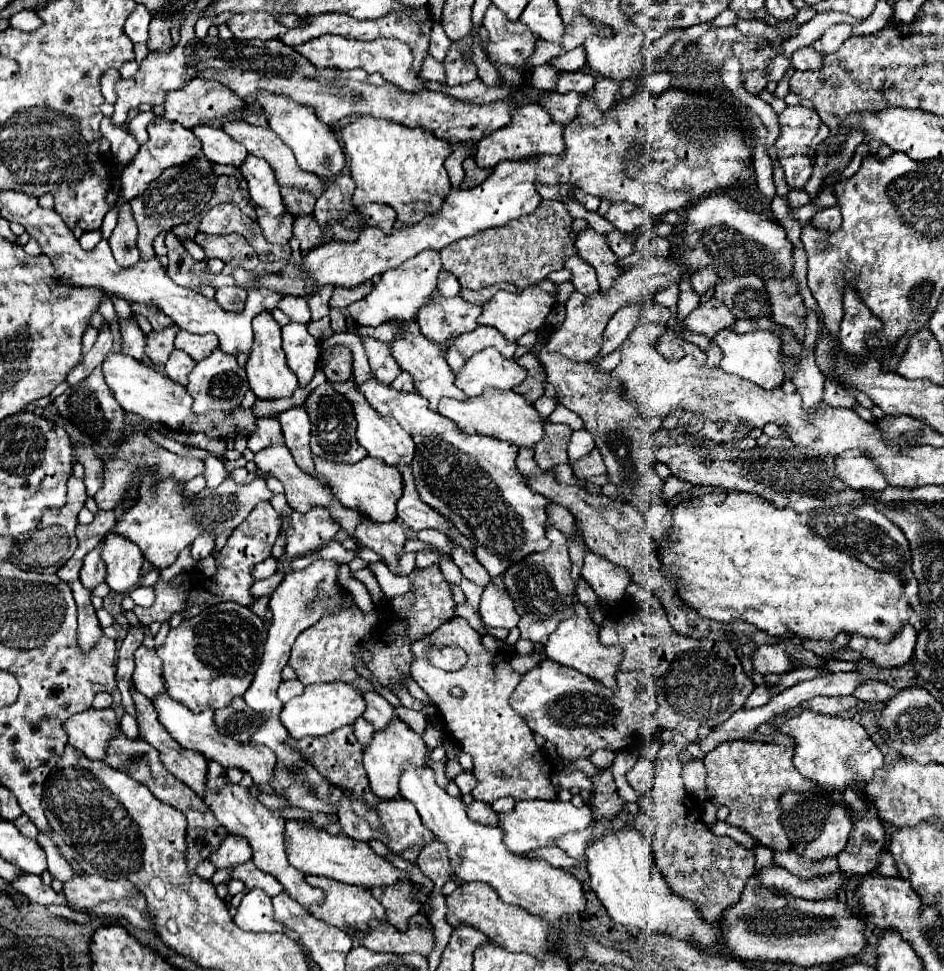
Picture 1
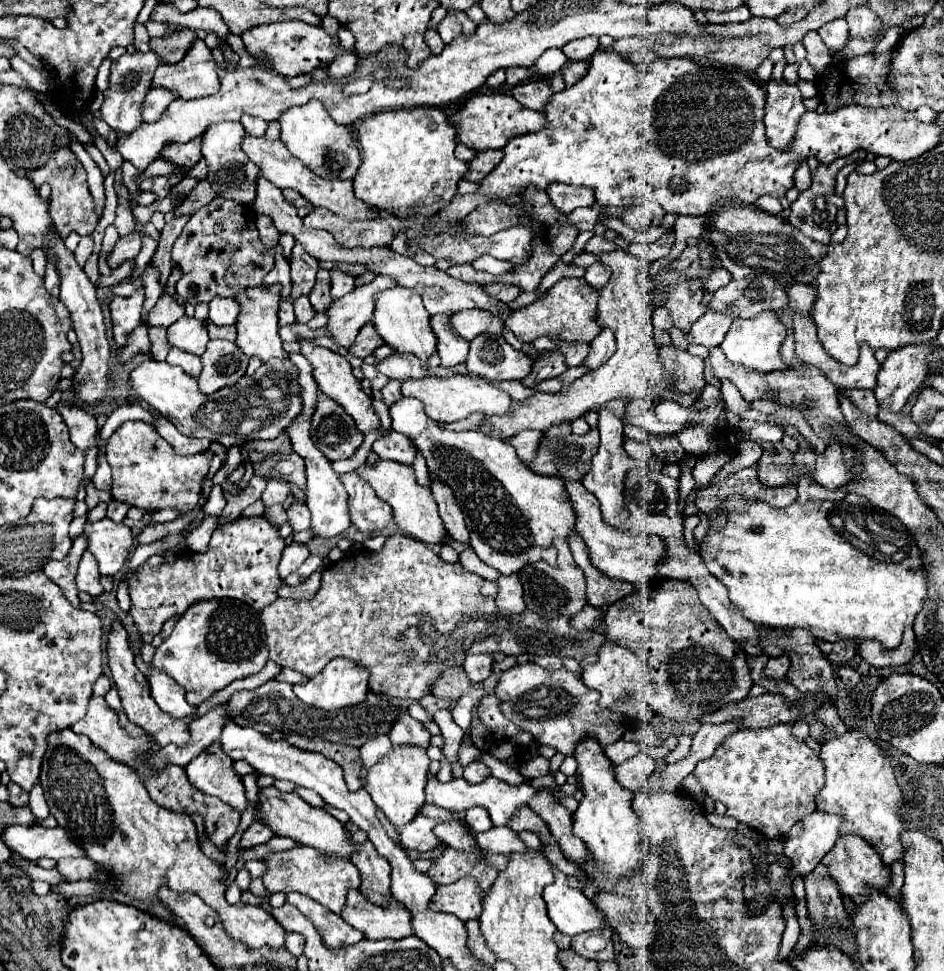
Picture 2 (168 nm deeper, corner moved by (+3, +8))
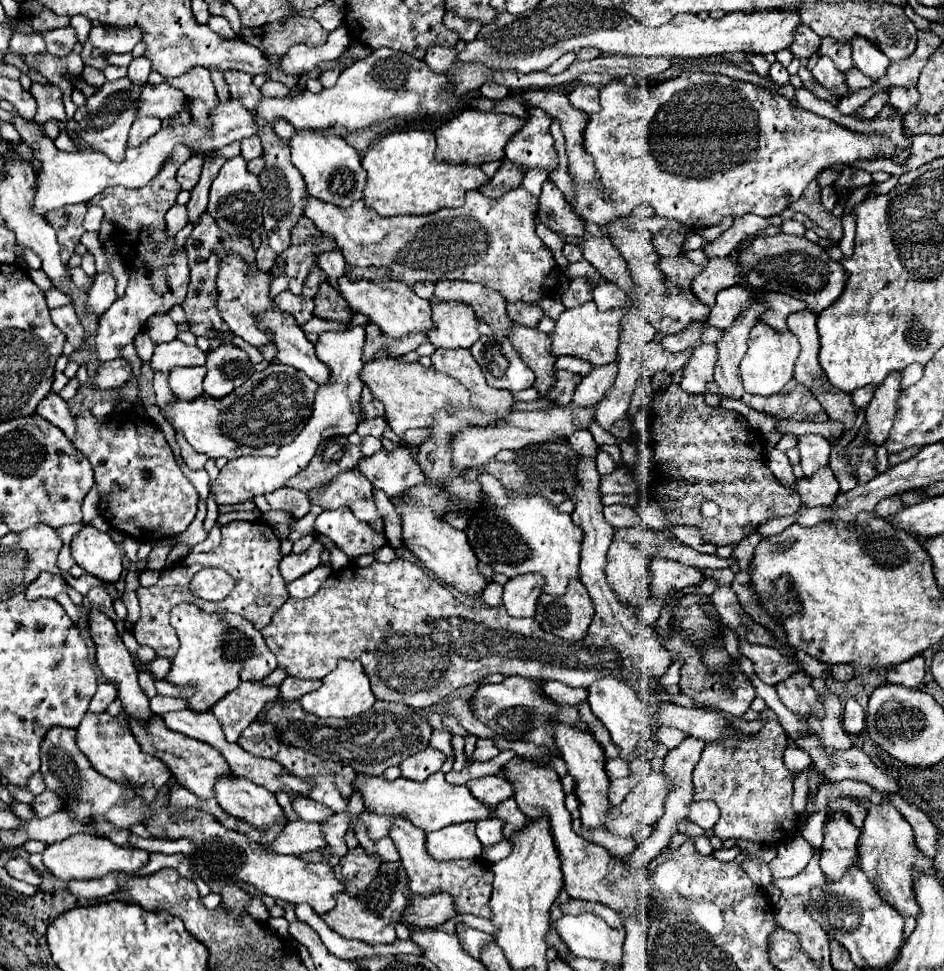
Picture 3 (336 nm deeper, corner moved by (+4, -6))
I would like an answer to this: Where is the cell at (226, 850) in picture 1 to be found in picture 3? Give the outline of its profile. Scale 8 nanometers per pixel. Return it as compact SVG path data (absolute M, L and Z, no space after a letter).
M295 820L289 822L283 832L263 848L271 854L303 854L303 852L313 852L317 848L325 846L325 838L321 834L321 824L317 822L305 822L305 820Z

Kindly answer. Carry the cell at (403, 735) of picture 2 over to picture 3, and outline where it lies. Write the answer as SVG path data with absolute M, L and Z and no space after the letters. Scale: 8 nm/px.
M427 746L425 750L405 758L399 768L401 768L401 776L409 778L409 780L425 780L425 776L441 770L443 762L447 760L447 756L441 750L435 750L431 746Z

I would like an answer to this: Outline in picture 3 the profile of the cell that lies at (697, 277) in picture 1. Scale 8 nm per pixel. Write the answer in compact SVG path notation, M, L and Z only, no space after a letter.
M731 286L717 294L717 302L709 312L707 322L717 328L727 328L737 314L747 308L747 302L753 294L745 286Z

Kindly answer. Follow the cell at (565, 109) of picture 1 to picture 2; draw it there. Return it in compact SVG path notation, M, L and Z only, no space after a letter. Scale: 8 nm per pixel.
M530 80L530 82L524 82L524 84L518 84L510 90L510 94L522 104L522 106L528 106L532 110L538 110L542 112L546 102L550 100L550 96L554 94L550 90L550 84L544 82L544 80Z

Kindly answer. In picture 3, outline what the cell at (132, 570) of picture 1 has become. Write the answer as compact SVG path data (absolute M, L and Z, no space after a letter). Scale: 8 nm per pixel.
M91 524L83 526L83 530L73 538L71 554L85 572L103 582L117 584L123 572L123 550L107 532L99 532Z

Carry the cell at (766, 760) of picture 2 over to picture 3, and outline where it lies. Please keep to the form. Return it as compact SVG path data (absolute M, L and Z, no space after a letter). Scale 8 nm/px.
M767 708L759 718L765 724L755 736L705 746L693 770L693 800L713 800L719 806L721 816L713 832L721 840L745 838L759 844L783 844L789 836L799 834L799 820L791 804L795 774L783 764L787 734L775 712Z

